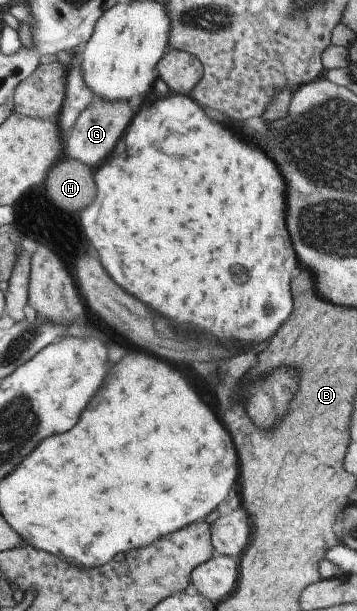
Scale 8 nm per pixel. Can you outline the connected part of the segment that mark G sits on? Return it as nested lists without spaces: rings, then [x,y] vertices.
[[[95,96],[94,101],[80,114],[72,133],[64,136],[64,158],[79,160],[91,169],[94,165],[101,165],[100,163],[114,151],[114,147],[132,123],[136,114],[132,113],[132,109],[131,103],[126,100],[109,100]]]

